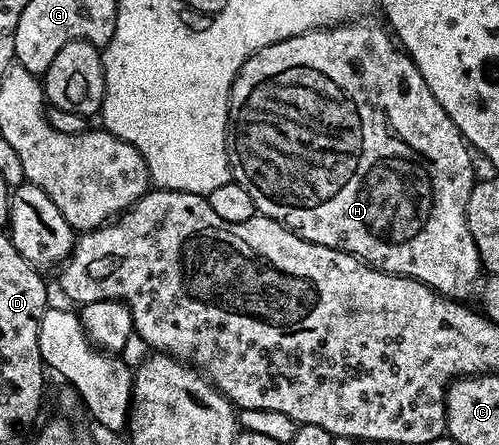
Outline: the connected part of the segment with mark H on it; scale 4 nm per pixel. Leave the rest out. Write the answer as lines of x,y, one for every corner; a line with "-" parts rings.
348,21
333,27
318,27
316,31
306,31
277,41
245,60
231,86
231,174
234,182
249,189
249,197
253,197
253,205
258,214
276,219
282,227
288,227
294,235
301,236
305,241
332,247
338,251
348,251
370,267
376,267
378,271
388,271
391,275
404,275
416,279
448,299
470,300
470,295
474,291
476,294
481,283
477,245
473,241
473,233
469,233
467,224
469,193
477,182
475,167
471,164
472,148
457,129
457,125
453,125
449,113
441,109
437,97
433,97
429,85
425,85
425,77
421,77
410,55
397,46
396,40
386,30
383,32
377,24
367,22
371,21

